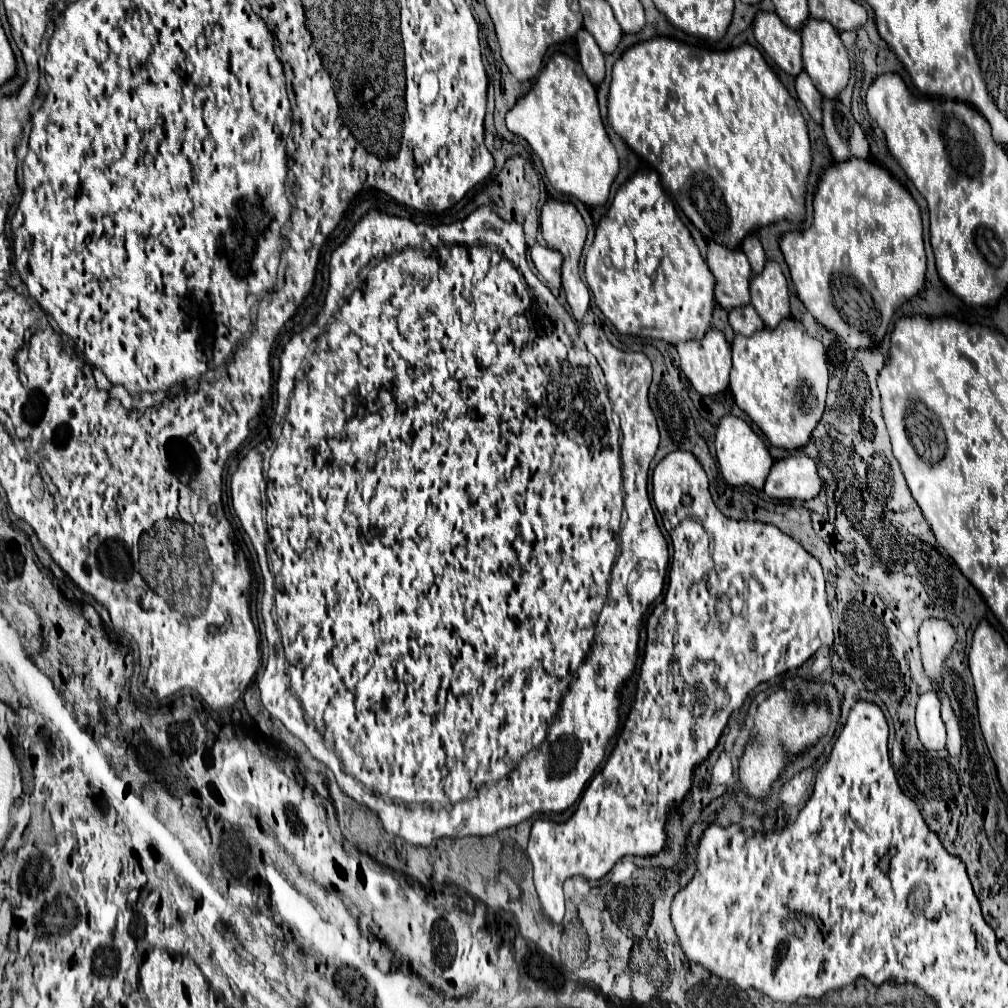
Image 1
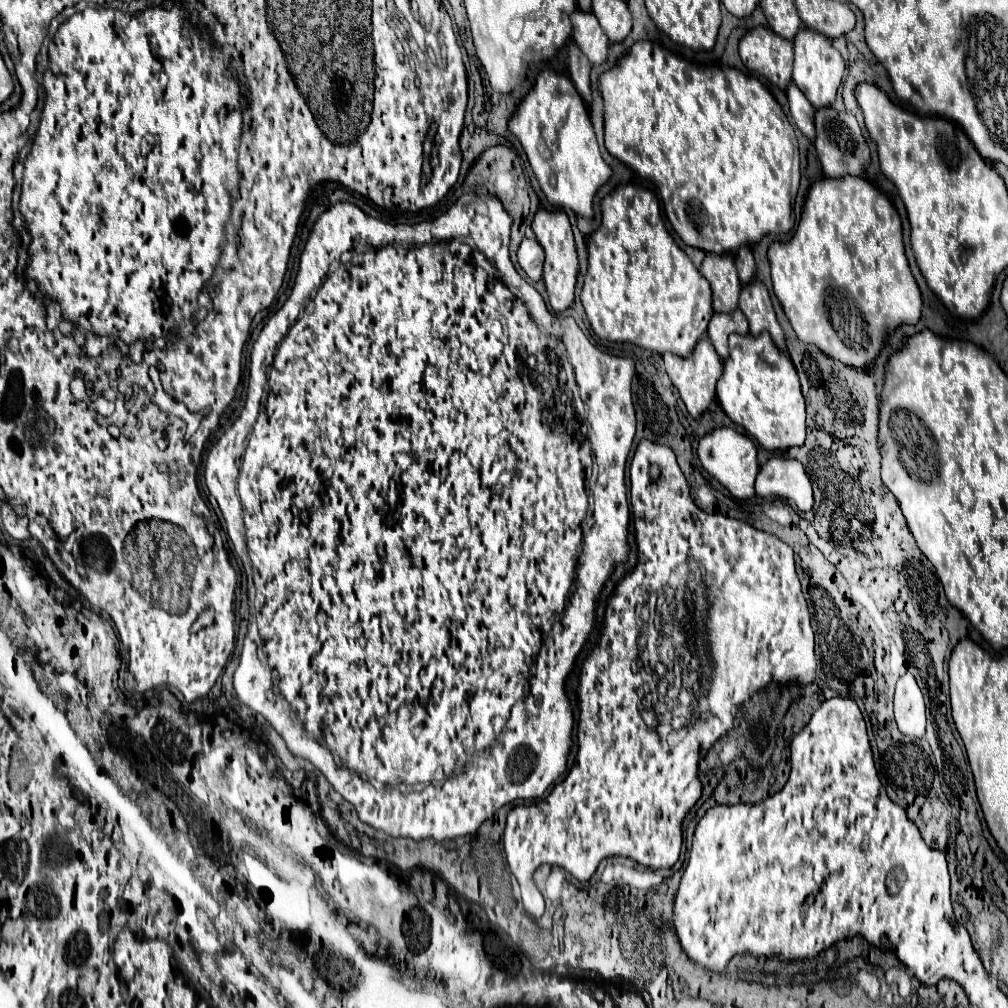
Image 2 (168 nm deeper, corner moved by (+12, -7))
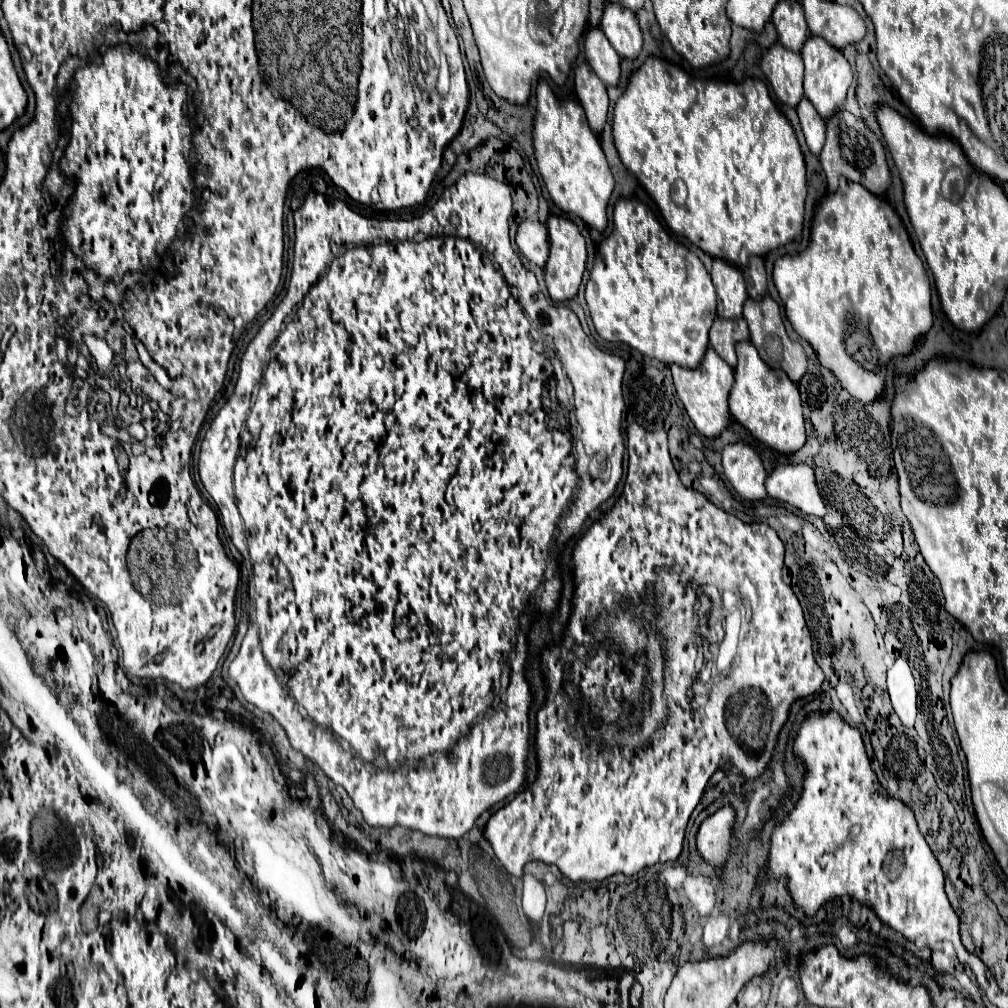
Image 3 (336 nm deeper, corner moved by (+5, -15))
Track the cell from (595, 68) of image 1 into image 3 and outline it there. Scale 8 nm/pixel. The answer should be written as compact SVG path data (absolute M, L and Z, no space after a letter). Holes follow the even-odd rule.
M580 64L574 74L574 90L576 90L580 106L586 112L592 132L600 134L608 114L606 86L602 84L602 80L598 80L596 72L588 64Z

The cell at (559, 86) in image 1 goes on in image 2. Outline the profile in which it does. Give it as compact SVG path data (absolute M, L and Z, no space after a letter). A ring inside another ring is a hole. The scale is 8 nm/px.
M555 70L539 72L535 84L509 118L509 132L521 142L545 198L555 206L567 206L575 214L591 218L593 196L609 180L611 168L601 158L587 104L573 82Z

